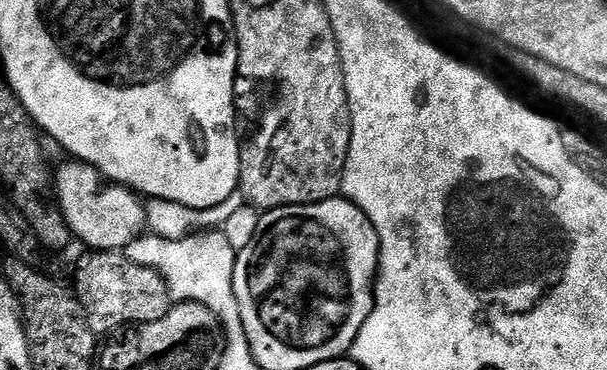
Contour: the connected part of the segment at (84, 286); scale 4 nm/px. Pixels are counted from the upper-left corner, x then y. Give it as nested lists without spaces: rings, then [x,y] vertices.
[[[86,251],[74,269],[73,292],[96,335],[113,334],[128,325],[156,323],[168,315],[172,298],[164,279],[152,267],[132,263],[122,251]]]

